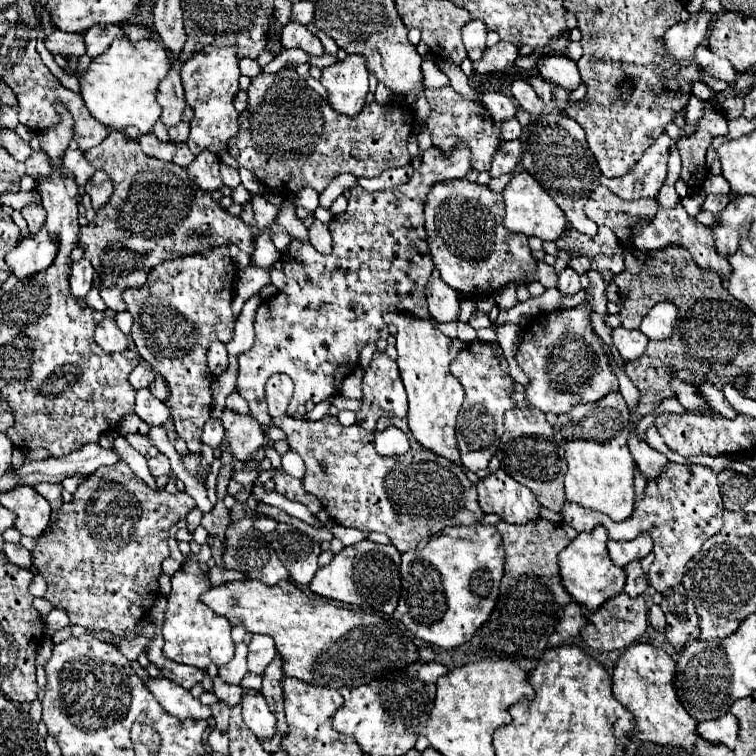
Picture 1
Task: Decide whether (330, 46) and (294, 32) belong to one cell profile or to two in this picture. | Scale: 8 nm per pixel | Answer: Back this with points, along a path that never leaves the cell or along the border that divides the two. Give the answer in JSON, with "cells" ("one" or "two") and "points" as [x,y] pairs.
{"cells":"two","points":[[307,25],[307,27],[309,27],[309,31],[315,33],[315,35],[317,35],[320,41],[322,42],[322,45],[324,45],[325,54]]}

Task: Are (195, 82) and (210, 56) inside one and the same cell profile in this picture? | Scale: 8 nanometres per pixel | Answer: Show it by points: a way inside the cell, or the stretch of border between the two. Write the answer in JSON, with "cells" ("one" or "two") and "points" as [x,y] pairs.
{"cells":"one","points":[[211,73]]}

